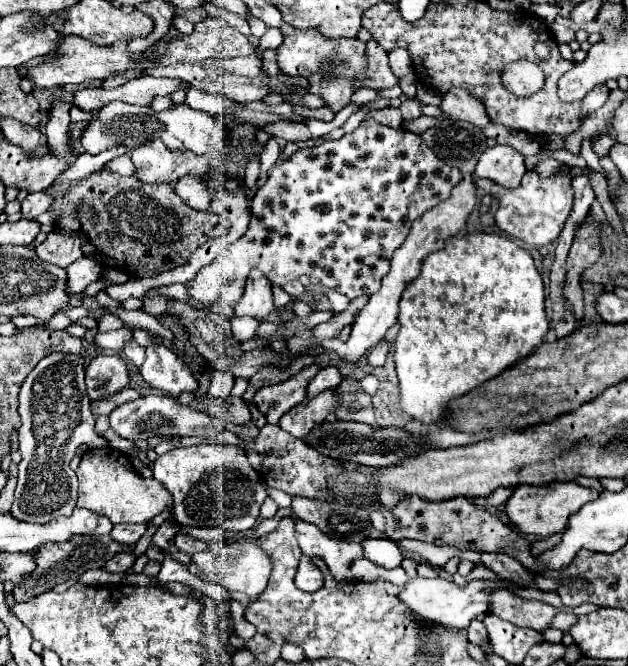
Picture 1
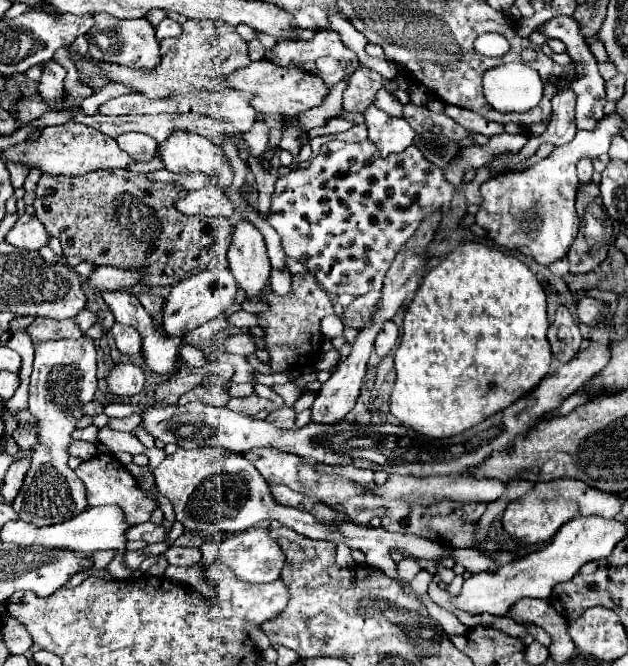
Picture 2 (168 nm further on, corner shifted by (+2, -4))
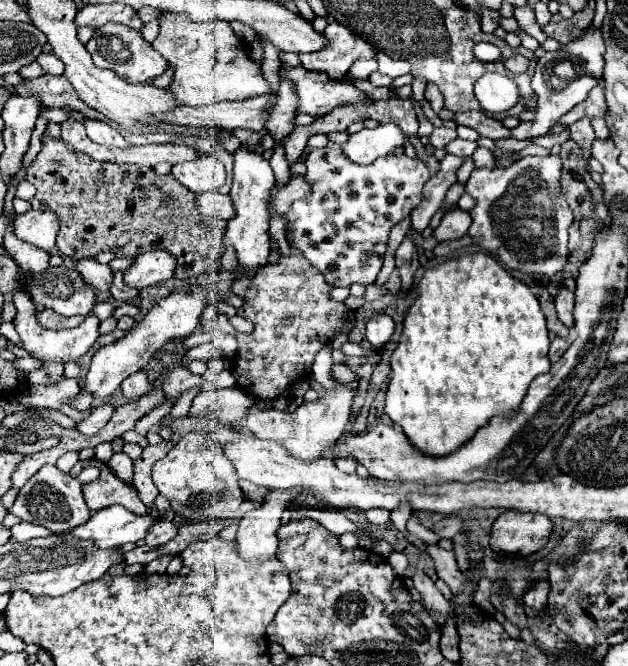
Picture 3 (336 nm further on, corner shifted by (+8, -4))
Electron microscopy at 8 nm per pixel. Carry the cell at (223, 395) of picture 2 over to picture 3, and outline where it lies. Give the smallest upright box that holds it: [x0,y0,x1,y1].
[160,365,204,403]

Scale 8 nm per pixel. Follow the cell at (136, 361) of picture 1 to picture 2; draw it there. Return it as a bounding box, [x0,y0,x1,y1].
[110,323,140,355]

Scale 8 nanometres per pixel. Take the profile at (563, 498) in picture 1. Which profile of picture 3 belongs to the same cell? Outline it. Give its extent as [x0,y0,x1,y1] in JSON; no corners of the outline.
[490,511,552,555]

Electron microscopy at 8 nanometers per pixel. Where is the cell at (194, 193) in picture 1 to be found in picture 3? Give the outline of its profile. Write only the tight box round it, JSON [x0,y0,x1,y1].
[196,191,234,219]

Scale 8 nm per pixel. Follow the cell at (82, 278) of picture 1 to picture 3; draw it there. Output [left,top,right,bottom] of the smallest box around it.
[122,251,176,289]

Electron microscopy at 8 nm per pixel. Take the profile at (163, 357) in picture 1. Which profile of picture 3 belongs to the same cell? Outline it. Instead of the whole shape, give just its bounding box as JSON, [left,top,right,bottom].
[76,259,114,293]

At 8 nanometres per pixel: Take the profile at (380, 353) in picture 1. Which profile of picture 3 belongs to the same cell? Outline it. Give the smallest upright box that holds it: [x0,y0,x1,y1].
[366,315,394,349]

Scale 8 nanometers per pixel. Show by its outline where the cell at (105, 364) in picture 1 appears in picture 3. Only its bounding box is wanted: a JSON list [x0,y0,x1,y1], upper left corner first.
[122,371,152,399]

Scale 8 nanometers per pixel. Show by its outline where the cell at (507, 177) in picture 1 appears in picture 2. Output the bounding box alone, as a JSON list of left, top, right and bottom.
[490,89,576,169]

